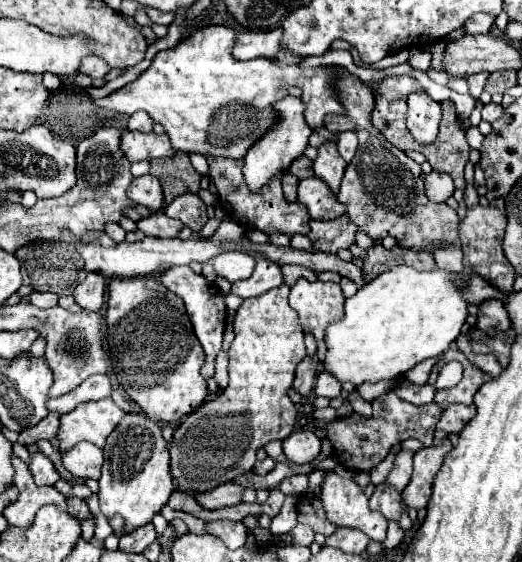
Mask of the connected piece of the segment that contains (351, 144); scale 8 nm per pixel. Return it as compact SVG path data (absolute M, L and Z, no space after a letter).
M345 131L337 137L337 149L339 155L349 163L357 151L357 135L353 135L353 131Z

